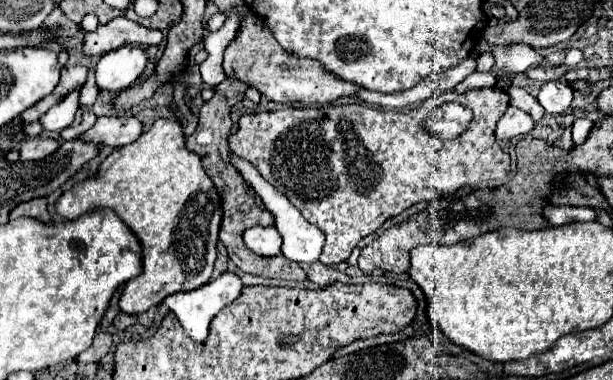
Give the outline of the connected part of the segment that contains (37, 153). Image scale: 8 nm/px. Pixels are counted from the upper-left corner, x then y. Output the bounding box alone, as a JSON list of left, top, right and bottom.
[19,138,57,162]

